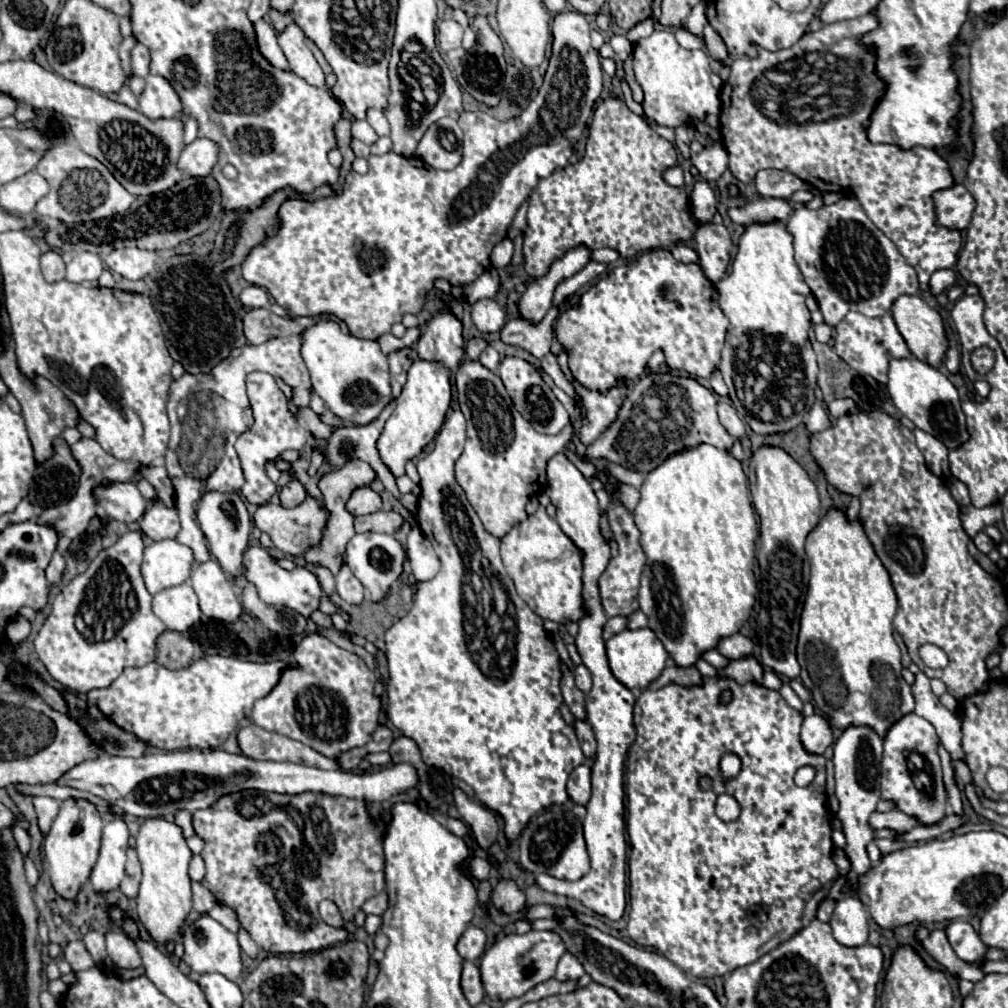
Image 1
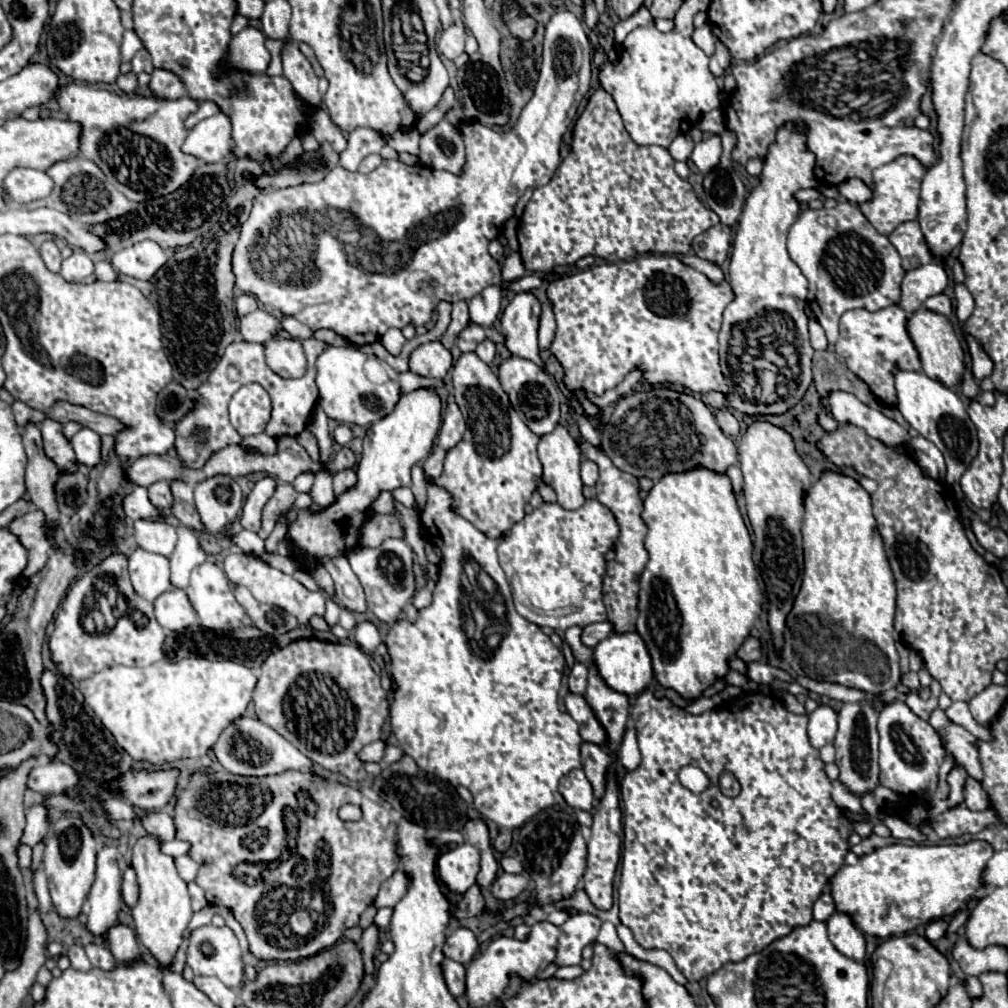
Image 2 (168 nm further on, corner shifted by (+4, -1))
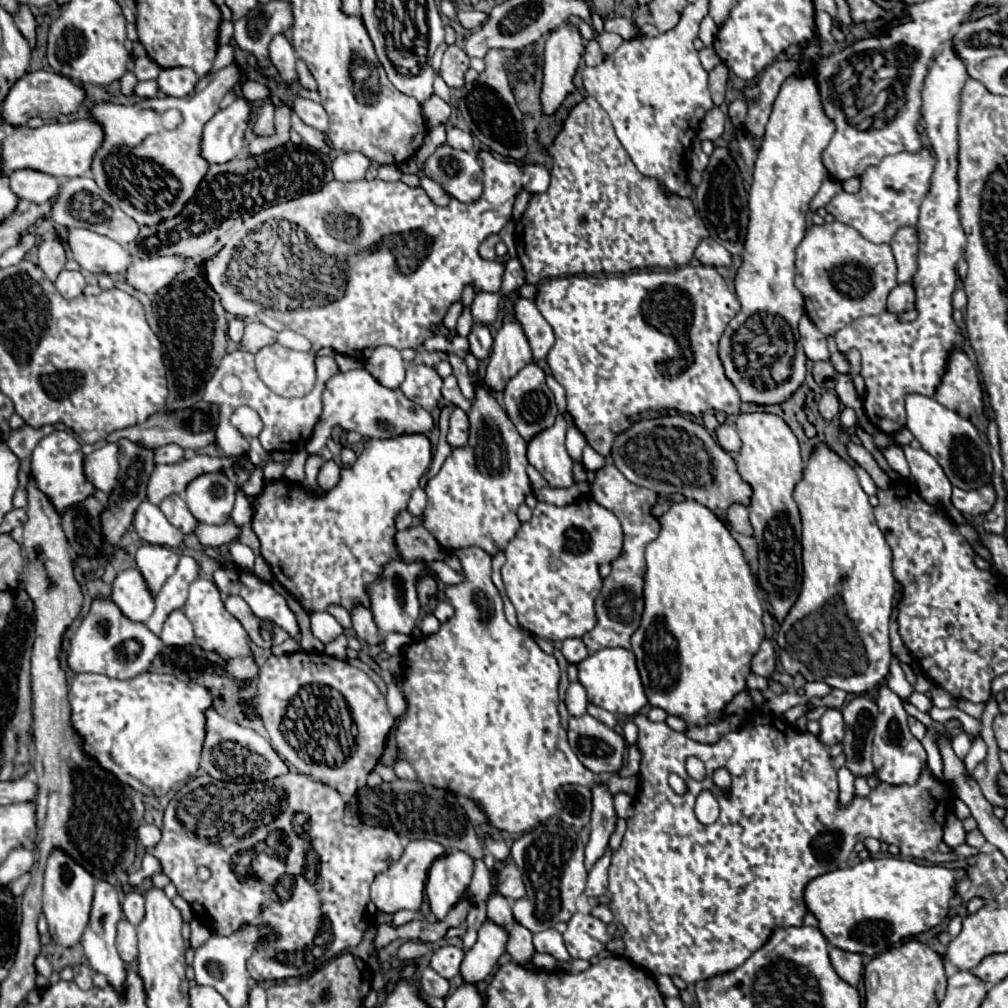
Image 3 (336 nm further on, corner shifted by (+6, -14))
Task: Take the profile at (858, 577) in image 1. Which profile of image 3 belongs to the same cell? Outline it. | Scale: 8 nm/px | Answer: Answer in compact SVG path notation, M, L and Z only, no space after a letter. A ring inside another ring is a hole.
M817 446L811 454L793 498L803 522L803 580L801 594L781 624L779 662L787 674L799 672L807 682L825 682L855 696L871 694L885 684L893 658L889 650L889 620L895 602L891 548L875 524L869 496L861 490L855 470L827 446Z

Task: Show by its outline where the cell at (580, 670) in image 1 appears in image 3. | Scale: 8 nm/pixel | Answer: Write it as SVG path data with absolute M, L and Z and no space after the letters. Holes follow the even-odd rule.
M573 682L569 688L567 688L567 698L565 698L565 704L567 704L567 710L571 716L581 716L587 708L587 694L583 690L583 686L579 682Z

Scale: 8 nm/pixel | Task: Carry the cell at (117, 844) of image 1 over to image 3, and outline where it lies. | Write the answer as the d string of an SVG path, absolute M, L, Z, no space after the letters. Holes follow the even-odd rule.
M99 880L97 886L95 886L95 896L93 896L93 908L91 908L91 920L81 936L81 946L83 946L83 952L89 960L89 966L95 970L95 972L101 972L107 976L107 980L111 982L111 986L115 986L117 990L121 990L123 982L125 982L125 968L127 964L121 960L119 952L115 950L115 926L117 922L123 918L123 910L121 910L121 904L119 904L119 896L117 896L117 890L109 884L109 882L103 882Z

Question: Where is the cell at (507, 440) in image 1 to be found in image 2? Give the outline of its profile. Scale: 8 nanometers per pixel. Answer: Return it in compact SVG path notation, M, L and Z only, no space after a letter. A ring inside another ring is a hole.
M463 353L453 369L453 389L455 403L467 419L467 431L463 439L447 451L443 473L433 479L435 485L447 489L453 497L453 511L473 523L487 537L499 537L507 529L511 529L517 521L523 519L523 507L529 503L533 491L541 483L541 463L537 457L537 441L539 437L527 429L521 417L509 403L507 393L501 389L497 375L483 363L475 353Z

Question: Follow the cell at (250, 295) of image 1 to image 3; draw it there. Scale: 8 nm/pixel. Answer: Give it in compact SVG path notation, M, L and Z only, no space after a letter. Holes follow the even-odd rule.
M233 318L231 322L229 322L229 338L233 340L233 342L241 342L241 336L243 336L243 328L245 328L245 322L241 320L241 318Z

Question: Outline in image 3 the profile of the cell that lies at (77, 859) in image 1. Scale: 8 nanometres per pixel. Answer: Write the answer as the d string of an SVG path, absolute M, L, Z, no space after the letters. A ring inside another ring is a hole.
M51 850L47 868L45 868L45 882L43 882L43 914L49 924L49 934L51 938L61 944L61 946L75 946L89 922L89 910L91 910L91 900L93 900L93 886L95 878L83 870L67 854L65 850Z

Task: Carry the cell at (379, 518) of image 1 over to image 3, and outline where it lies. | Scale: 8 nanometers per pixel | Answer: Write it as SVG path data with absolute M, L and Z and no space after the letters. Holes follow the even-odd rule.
M423 524L397 532L395 546L403 560L443 560L447 556Z

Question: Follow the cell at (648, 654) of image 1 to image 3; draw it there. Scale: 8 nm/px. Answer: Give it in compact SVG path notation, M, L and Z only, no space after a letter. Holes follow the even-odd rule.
M605 648L587 656L583 662L579 662L579 682L587 690L591 704L601 706L613 714L635 716L647 704L647 696L635 664L635 654L625 648Z

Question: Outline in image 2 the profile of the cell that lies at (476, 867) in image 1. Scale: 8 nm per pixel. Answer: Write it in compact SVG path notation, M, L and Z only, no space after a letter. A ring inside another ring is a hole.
M463 843L441 851L437 857L437 873L451 893L465 893L479 873L479 849Z

